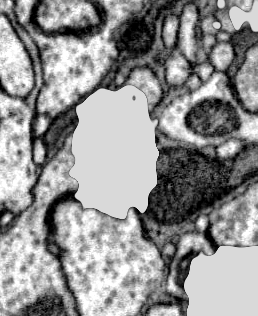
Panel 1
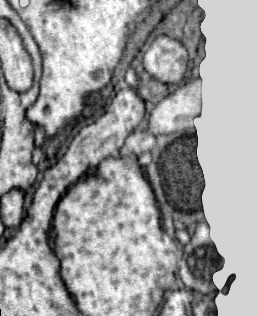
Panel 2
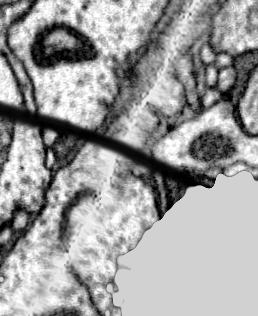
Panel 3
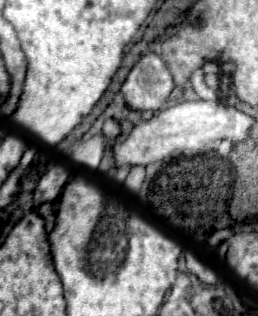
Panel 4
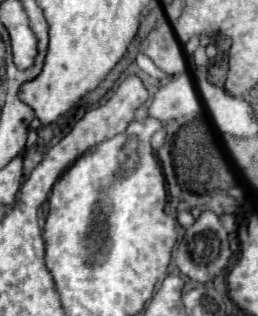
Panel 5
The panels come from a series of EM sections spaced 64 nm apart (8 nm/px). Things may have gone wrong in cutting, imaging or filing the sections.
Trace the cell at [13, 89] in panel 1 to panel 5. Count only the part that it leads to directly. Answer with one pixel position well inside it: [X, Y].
[12, 13]

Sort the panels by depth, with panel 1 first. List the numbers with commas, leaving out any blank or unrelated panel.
1, 3, 2, 5, 4

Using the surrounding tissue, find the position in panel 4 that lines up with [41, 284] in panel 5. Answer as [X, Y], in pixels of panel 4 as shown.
[54, 285]

